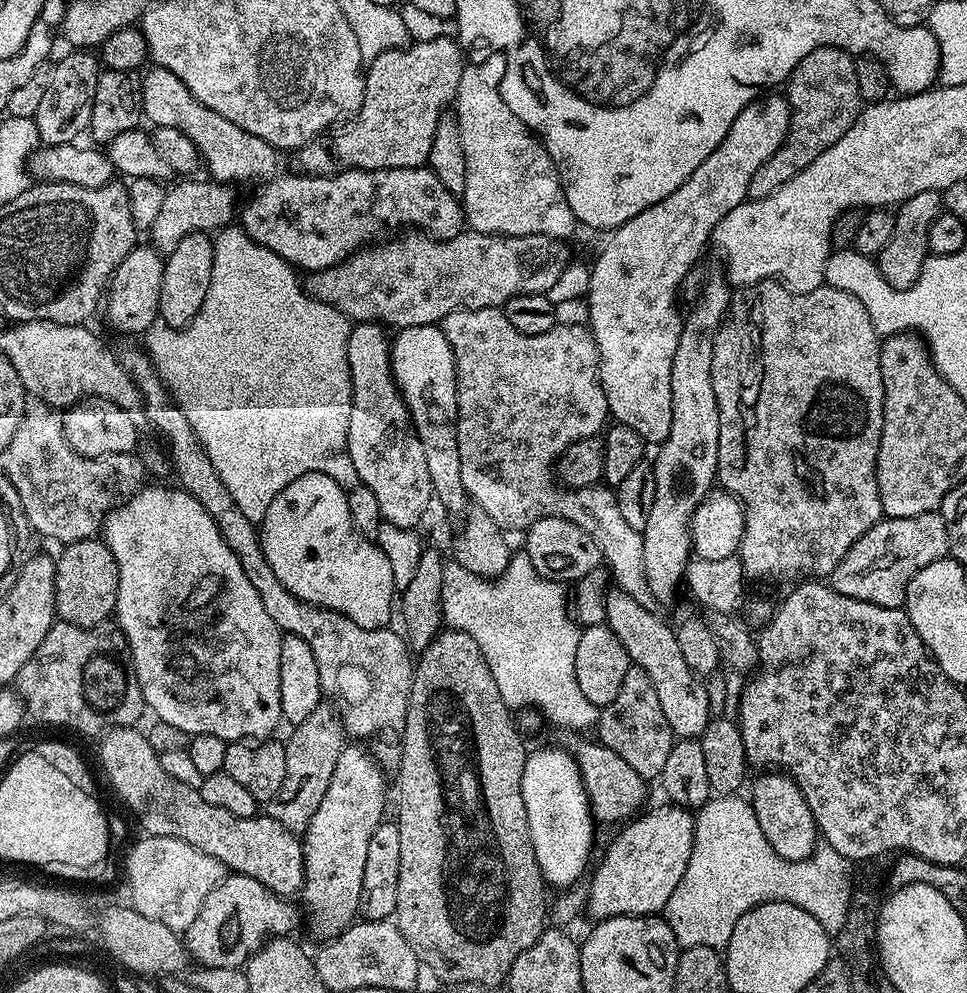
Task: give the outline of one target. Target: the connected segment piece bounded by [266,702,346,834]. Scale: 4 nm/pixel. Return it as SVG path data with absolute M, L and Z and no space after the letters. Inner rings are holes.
M321 702L314 714L306 718L306 722L295 725L291 731L284 744L286 778L282 778L282 790L278 790L278 794L267 801L266 814L274 818L274 822L282 822L286 830L303 834L310 826L310 818L314 818L314 810L318 810L326 795L326 786L330 786L338 754L342 754L346 743L346 733L340 721L340 713L328 702Z

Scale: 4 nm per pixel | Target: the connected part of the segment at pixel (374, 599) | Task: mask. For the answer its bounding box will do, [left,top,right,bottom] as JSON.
[260,472,398,628]

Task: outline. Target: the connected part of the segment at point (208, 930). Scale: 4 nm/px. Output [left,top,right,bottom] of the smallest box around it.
[182,874,301,968]

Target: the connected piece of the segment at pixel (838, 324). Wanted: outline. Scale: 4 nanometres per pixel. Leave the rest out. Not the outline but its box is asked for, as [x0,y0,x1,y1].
[714,278,884,582]

